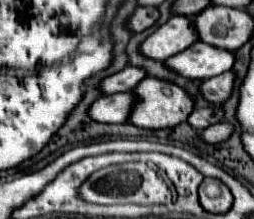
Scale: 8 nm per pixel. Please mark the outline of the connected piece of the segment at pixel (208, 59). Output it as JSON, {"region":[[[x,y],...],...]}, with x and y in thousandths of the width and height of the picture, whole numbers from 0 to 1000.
{"region":[[[764,192],[724,237],[661,265],[646,292],[724,356],[811,365],[906,320],[921,292],[921,247],[898,228],[850,228],[803,192]]]}

